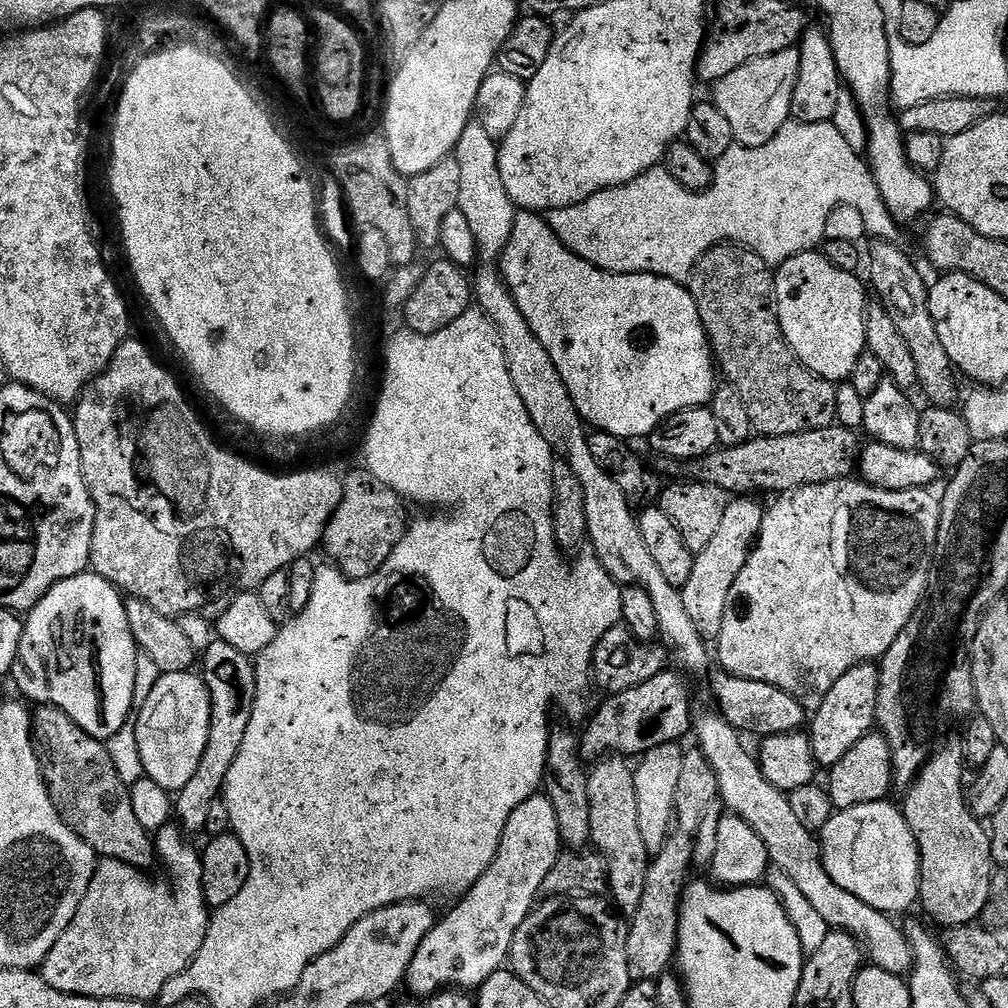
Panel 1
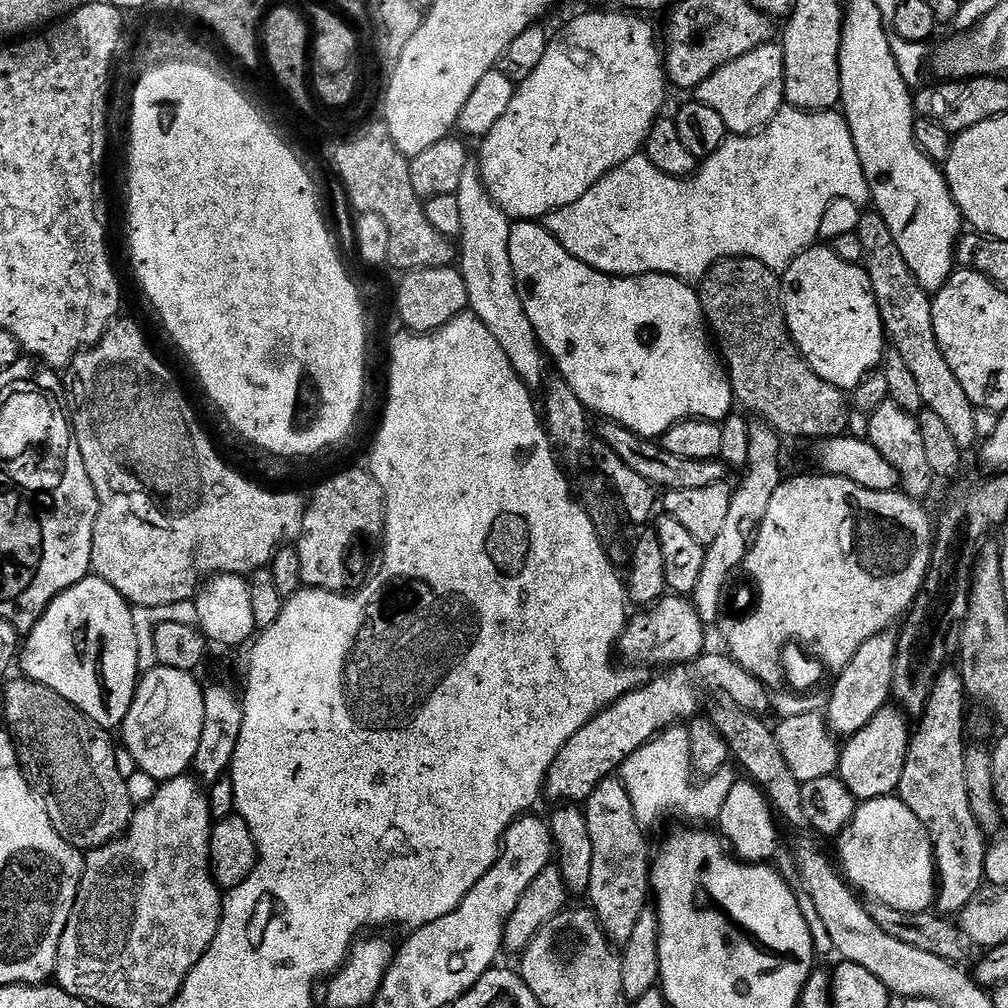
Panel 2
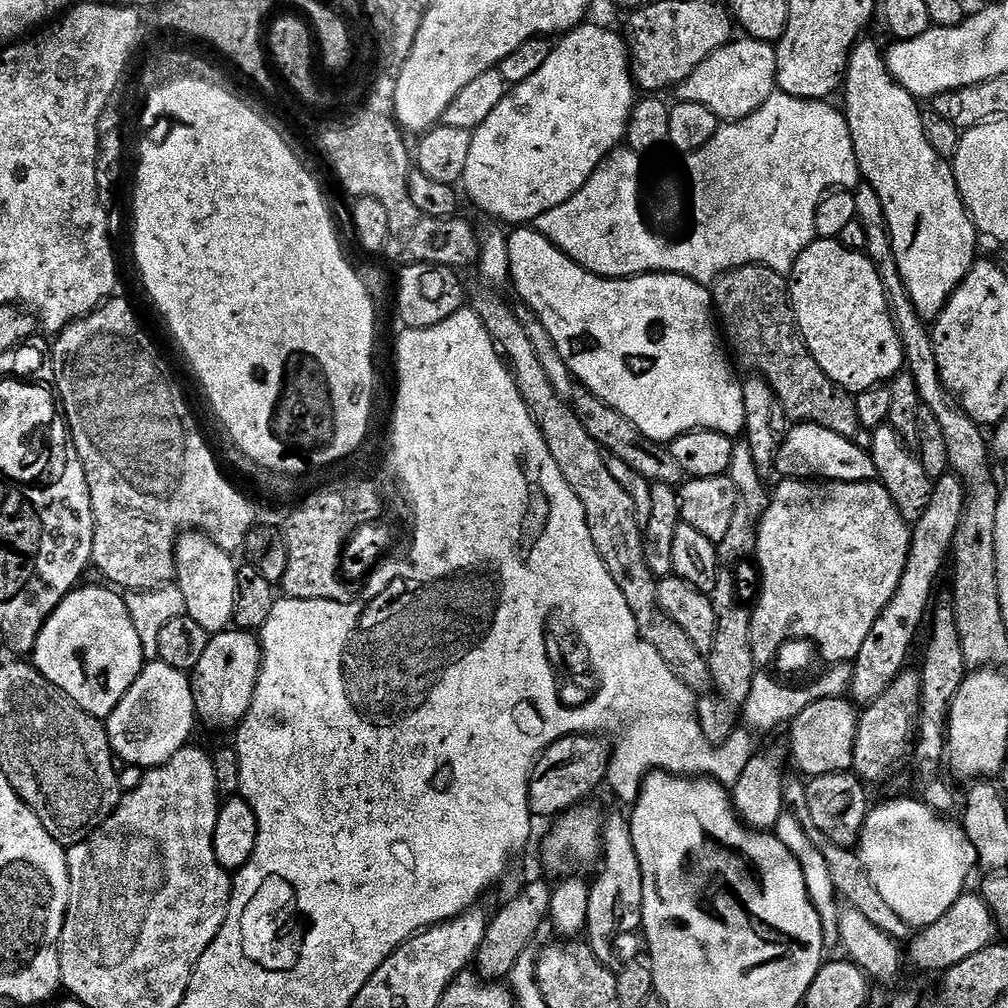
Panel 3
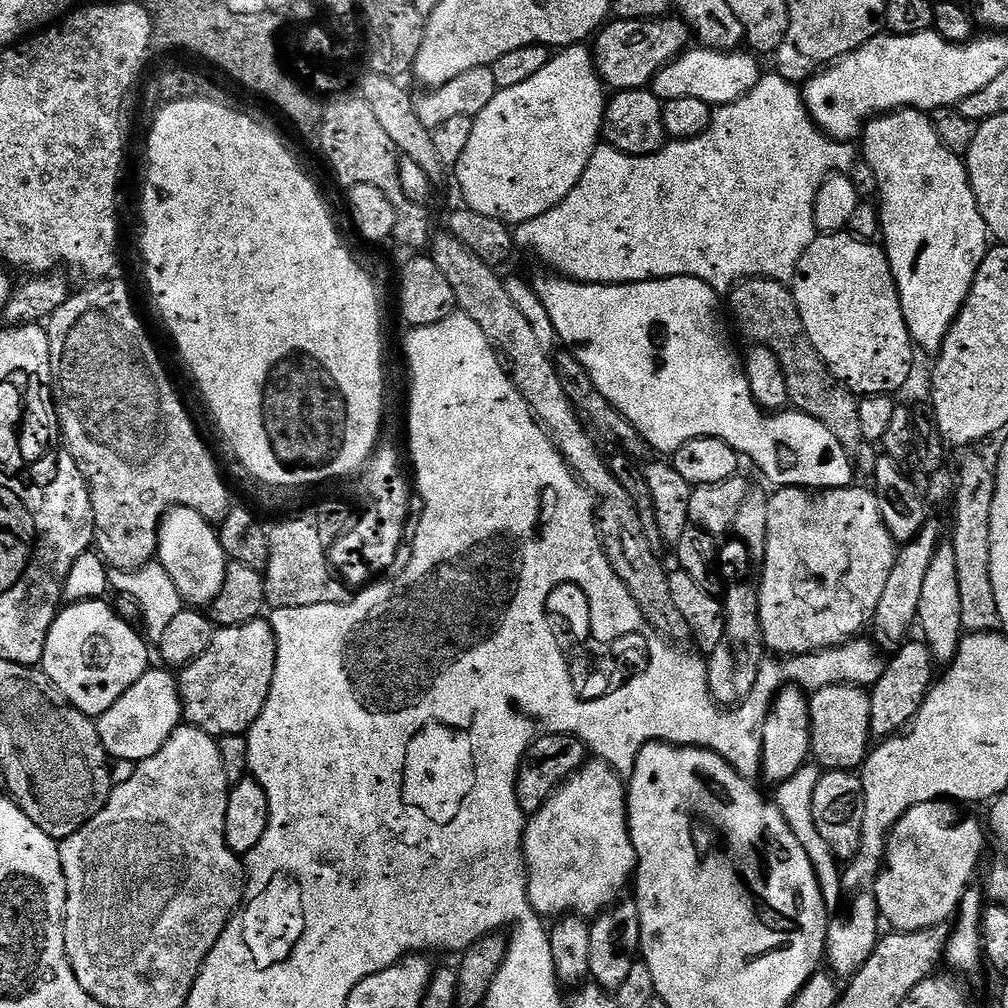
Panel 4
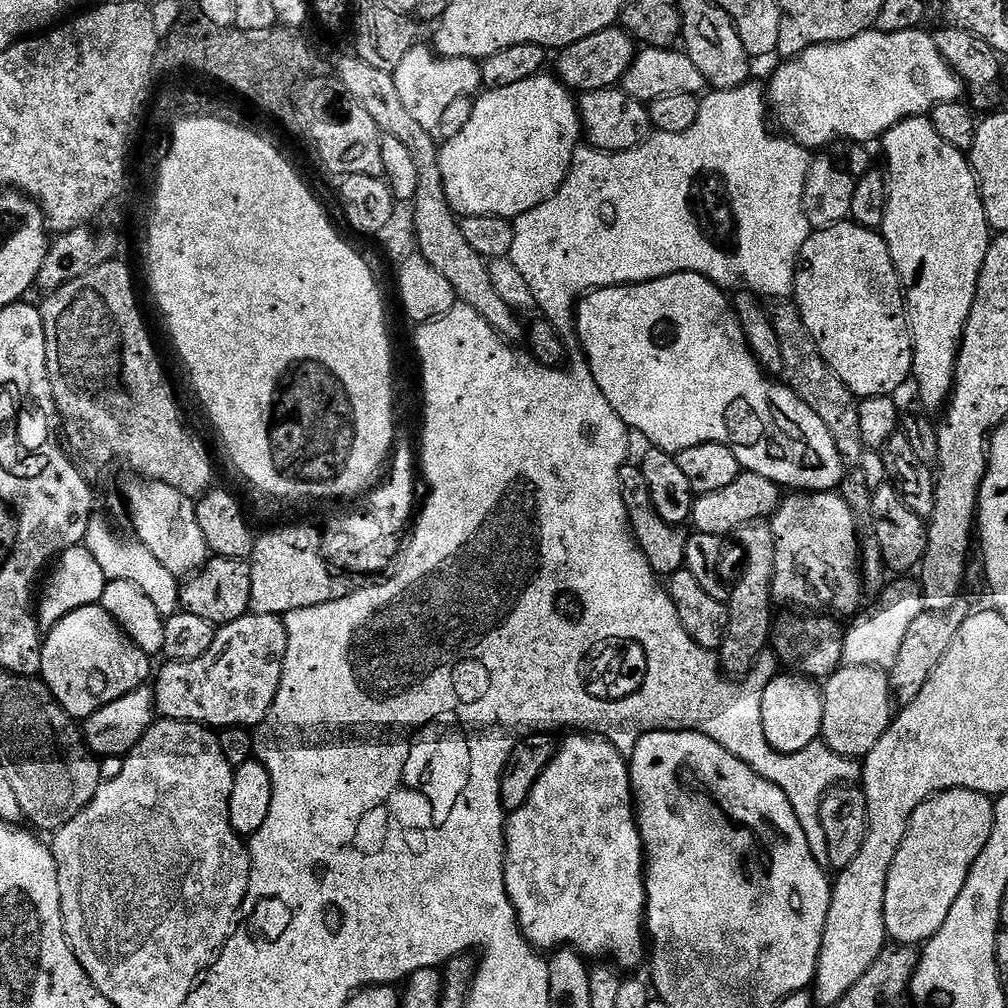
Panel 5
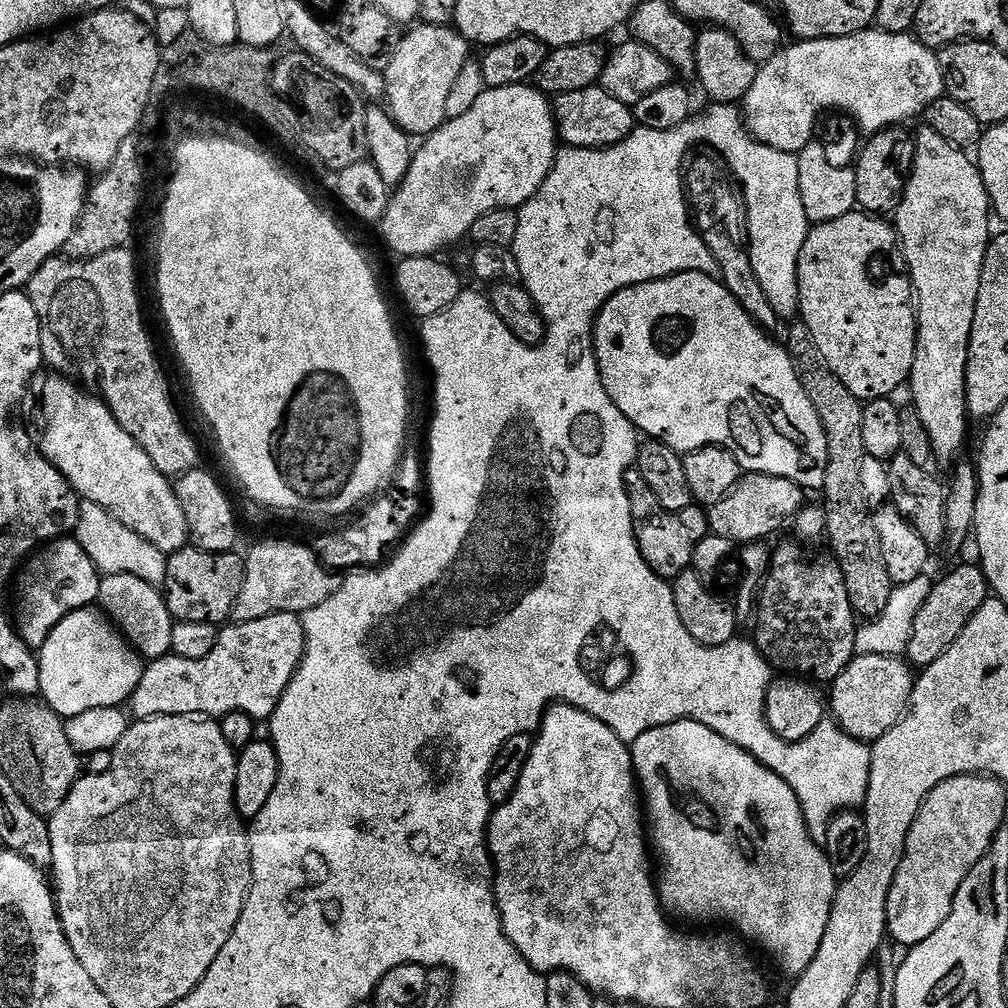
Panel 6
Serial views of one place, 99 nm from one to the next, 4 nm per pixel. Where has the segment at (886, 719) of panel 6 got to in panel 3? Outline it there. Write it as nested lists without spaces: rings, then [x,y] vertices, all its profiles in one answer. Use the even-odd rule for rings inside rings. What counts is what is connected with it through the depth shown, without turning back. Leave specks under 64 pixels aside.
[[[831,696],[830,698],[822,698],[818,702],[814,702],[810,706],[806,706],[806,710],[799,712],[790,722],[792,733],[788,736],[788,746],[792,750],[792,760],[801,768],[808,778],[820,775],[834,775],[836,773],[847,773],[852,768],[854,762],[854,744],[856,735],[858,734],[858,708],[851,699]]]

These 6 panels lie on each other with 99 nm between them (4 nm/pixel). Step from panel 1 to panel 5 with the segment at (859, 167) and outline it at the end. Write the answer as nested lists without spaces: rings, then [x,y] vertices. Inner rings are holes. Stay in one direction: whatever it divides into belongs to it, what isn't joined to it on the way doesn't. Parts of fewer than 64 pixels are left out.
[[[749,82],[749,83],[746,83],[746,84],[743,84],[743,86],[741,86],[741,88],[740,88],[740,89],[738,89],[738,88],[732,88],[732,89],[730,89],[730,90],[729,90],[729,91],[728,91],[728,92],[717,92],[717,91],[715,91],[715,90],[712,90],[712,91],[709,91],[709,92],[708,92],[708,93],[707,93],[707,95],[705,95],[705,96],[704,96],[704,97],[703,97],[703,99],[701,99],[701,101],[700,101],[700,109],[699,109],[699,110],[698,110],[698,118],[694,118],[694,126],[690,126],[690,130],[682,130],[682,131],[681,131],[681,132],[658,132],[658,131],[653,131],[653,133],[652,133],[652,135],[651,135],[651,136],[649,136],[649,138],[648,138],[648,140],[647,140],[647,141],[646,141],[646,142],[642,142],[642,146],[638,146],[638,147],[637,147],[637,148],[635,148],[635,149],[634,149],[634,150],[626,150],[626,151],[625,151],[625,152],[613,152],[613,153],[611,153],[611,152],[598,152],[598,151],[596,151],[596,149],[595,149],[595,148],[593,148],[593,147],[591,147],[591,146],[580,146],[580,147],[577,147],[577,149],[576,149],[576,153],[575,153],[575,154],[574,154],[574,158],[573,158],[573,159],[572,159],[572,165],[571,165],[571,166],[570,166],[570,170],[569,170],[569,171],[568,171],[568,177],[567,177],[567,178],[565,178],[565,179],[564,179],[564,181],[563,181],[563,182],[562,182],[562,186],[561,186],[561,187],[560,187],[560,189],[559,189],[559,190],[558,190],[558,191],[557,191],[557,192],[555,192],[555,194],[553,194],[553,195],[552,195],[552,197],[551,197],[551,198],[550,198],[550,199],[548,199],[548,200],[547,200],[547,201],[546,201],[546,202],[542,202],[542,206],[534,206],[534,210],[530,210],[530,211],[529,211],[529,212],[527,212],[527,213],[526,213],[526,214],[522,214],[522,215],[521,215],[521,216],[517,216],[517,217],[516,217],[516,219],[515,219],[515,221],[514,221],[514,227],[515,227],[515,229],[516,229],[516,237],[515,237],[515,238],[514,238],[514,246],[513,246],[513,247],[512,247],[512,256],[513,256],[513,257],[516,257],[516,258],[521,258],[521,257],[520,257],[520,256],[525,256],[525,258],[526,258],[526,259],[528,259],[528,264],[527,264],[527,263],[526,263],[526,271],[527,271],[527,273],[528,273],[528,281],[529,281],[529,282],[530,282],[530,286],[531,286],[531,287],[532,287],[532,288],[534,288],[534,289],[537,289],[537,290],[543,290],[543,288],[552,288],[552,313],[550,313],[550,319],[551,319],[551,321],[552,321],[552,324],[553,324],[553,326],[554,326],[554,327],[556,327],[556,329],[557,329],[557,330],[559,330],[559,331],[560,331],[560,333],[561,333],[561,334],[568,334],[568,333],[571,333],[571,332],[572,332],[572,331],[573,331],[573,328],[574,328],[574,309],[575,309],[575,307],[576,307],[576,305],[577,305],[577,303],[578,303],[578,301],[579,301],[579,300],[580,300],[580,299],[581,299],[581,298],[583,298],[583,297],[585,297],[585,296],[587,296],[587,295],[588,295],[588,293],[589,293],[589,292],[595,292],[595,291],[596,291],[596,289],[598,289],[598,288],[619,288],[619,287],[620,287],[620,285],[622,285],[622,284],[641,284],[641,283],[642,283],[642,282],[650,282],[650,281],[651,281],[651,280],[657,280],[657,279],[658,279],[658,278],[662,278],[662,277],[663,277],[663,276],[669,276],[669,275],[670,275],[670,274],[678,274],[678,273],[679,273],[679,272],[693,272],[693,273],[694,273],[694,274],[702,274],[702,275],[703,275],[703,276],[704,276],[704,277],[706,277],[706,278],[707,278],[707,279],[708,279],[708,280],[709,280],[709,281],[710,281],[710,282],[714,282],[714,283],[715,283],[715,284],[716,284],[716,285],[718,285],[718,286],[719,286],[719,287],[720,287],[720,288],[722,288],[722,289],[725,289],[725,290],[728,290],[728,289],[731,289],[731,288],[730,288],[730,286],[731,286],[731,284],[732,284],[732,283],[734,283],[734,284],[736,284],[736,283],[738,283],[738,282],[739,282],[739,280],[742,280],[742,281],[744,281],[744,282],[746,282],[746,283],[747,283],[747,284],[745,284],[745,285],[746,285],[746,286],[747,286],[747,287],[748,287],[748,288],[749,288],[749,289],[751,289],[751,291],[753,291],[753,292],[754,292],[754,293],[756,293],[756,295],[758,295],[758,296],[760,296],[760,297],[762,297],[762,298],[767,298],[767,296],[768,296],[768,297],[770,297],[770,298],[778,298],[778,299],[777,299],[777,300],[784,300],[784,299],[787,299],[787,298],[788,298],[788,297],[791,297],[791,296],[792,296],[792,295],[793,295],[793,294],[794,294],[794,293],[795,293],[795,278],[796,278],[796,266],[797,266],[797,262],[798,262],[798,261],[799,261],[799,260],[800,260],[800,254],[801,254],[801,250],[802,250],[802,246],[804,246],[804,245],[805,245],[805,242],[806,242],[806,241],[808,241],[808,239],[809,239],[809,237],[810,237],[810,236],[811,236],[811,233],[812,233],[812,229],[811,229],[811,228],[810,228],[810,226],[809,226],[809,219],[808,219],[808,218],[806,218],[806,212],[805,212],[805,208],[804,208],[804,196],[805,196],[805,180],[806,180],[806,178],[807,178],[807,177],[808,177],[808,172],[809,172],[809,166],[810,166],[810,164],[811,164],[811,161],[812,161],[812,156],[811,156],[811,153],[810,153],[810,152],[809,152],[809,149],[807,149],[807,148],[804,148],[804,147],[802,147],[802,146],[801,146],[801,145],[800,145],[800,144],[799,144],[799,143],[797,143],[797,142],[796,142],[796,141],[795,141],[795,140],[793,140],[793,139],[791,139],[791,138],[787,138],[787,137],[784,137],[784,136],[783,136],[783,135],[780,135],[780,134],[775,134],[775,135],[776,135],[776,136],[774,136],[774,135],[773,135],[773,134],[772,134],[772,133],[771,133],[771,132],[770,132],[770,130],[769,130],[769,128],[768,128],[768,124],[769,124],[769,125],[770,125],[770,105],[769,105],[769,103],[768,103],[768,97],[767,97],[767,95],[766,95],[766,88],[765,88],[765,85],[764,85],[764,84],[763,84],[763,83],[761,83],[761,84],[755,84],[755,82]],[[705,174],[719,174],[719,175],[720,175],[720,176],[721,176],[721,179],[722,179],[722,180],[723,180],[723,183],[724,183],[724,185],[725,185],[725,193],[726,193],[726,199],[727,199],[727,201],[728,201],[728,203],[729,203],[729,208],[730,208],[730,209],[731,209],[731,211],[732,211],[732,216],[733,216],[733,221],[734,221],[734,229],[735,229],[735,228],[736,228],[736,252],[726,252],[726,253],[724,253],[724,252],[723,252],[723,250],[722,250],[722,249],[720,249],[720,248],[719,248],[719,246],[718,246],[718,245],[716,245],[716,244],[715,244],[715,242],[714,242],[714,241],[712,241],[712,240],[711,240],[711,238],[710,238],[710,237],[708,237],[708,236],[707,236],[707,234],[706,234],[706,233],[704,233],[704,232],[703,232],[703,230],[702,230],[702,229],[700,229],[700,224],[701,224],[701,221],[700,221],[700,220],[699,220],[699,219],[698,219],[698,216],[697,216],[697,220],[698,220],[698,221],[696,221],[696,216],[695,216],[695,214],[694,214],[694,213],[692,213],[692,204],[693,204],[693,208],[694,208],[694,189],[695,189],[695,188],[696,188],[696,187],[697,187],[697,184],[698,184],[698,181],[699,181],[699,180],[700,180],[700,179],[701,179],[701,177],[703,177],[703,176],[704,176],[704,175],[705,175]]]

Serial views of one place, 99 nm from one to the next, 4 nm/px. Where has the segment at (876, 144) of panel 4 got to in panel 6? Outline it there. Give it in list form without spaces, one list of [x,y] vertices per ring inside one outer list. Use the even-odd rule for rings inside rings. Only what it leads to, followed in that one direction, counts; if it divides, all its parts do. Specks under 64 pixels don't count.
[[[926,126],[921,127],[920,133],[915,133],[914,139],[916,157],[908,176],[908,185],[904,188],[904,197],[894,213],[894,227],[900,237],[904,260],[908,263],[908,275],[912,277],[916,310],[916,353],[910,377],[911,403],[922,418],[922,426],[926,426],[926,434],[930,434],[937,461],[944,462],[954,459],[968,440],[970,417],[966,402],[966,366],[974,310],[978,302],[978,286],[982,282],[982,266],[990,243],[990,205],[977,161],[973,157],[971,160],[967,151],[954,147],[946,142],[946,138],[934,134],[934,130]]]

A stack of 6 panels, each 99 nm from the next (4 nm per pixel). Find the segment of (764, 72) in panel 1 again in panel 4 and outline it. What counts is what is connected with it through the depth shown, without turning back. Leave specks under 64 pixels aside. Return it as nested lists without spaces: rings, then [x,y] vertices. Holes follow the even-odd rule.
[[[692,46],[659,72],[652,79],[650,88],[662,102],[674,98],[698,98],[710,106],[733,104],[738,102],[738,98],[754,90],[754,86],[760,81],[762,69],[755,59],[759,60],[748,50],[727,53],[703,46]]]

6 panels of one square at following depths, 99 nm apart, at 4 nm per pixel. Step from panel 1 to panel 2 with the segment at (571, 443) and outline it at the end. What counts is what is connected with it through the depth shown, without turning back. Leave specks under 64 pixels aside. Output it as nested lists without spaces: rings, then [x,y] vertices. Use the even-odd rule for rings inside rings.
[[[469,166],[462,174],[462,182],[458,182],[458,190],[454,194],[454,208],[458,213],[458,267],[466,282],[466,294],[468,295],[468,308],[471,315],[477,316],[485,326],[494,334],[498,346],[510,358],[510,366],[516,372],[518,378],[528,386],[536,390],[536,387],[543,385],[546,380],[544,376],[544,364],[546,356],[540,347],[540,340],[536,336],[534,326],[530,326],[530,318],[526,318],[526,310],[522,306],[522,298],[516,289],[514,278],[514,266],[510,266],[510,230],[513,221],[506,213],[496,206],[490,198],[490,194],[484,185],[484,179],[480,176],[480,169],[476,166]]]

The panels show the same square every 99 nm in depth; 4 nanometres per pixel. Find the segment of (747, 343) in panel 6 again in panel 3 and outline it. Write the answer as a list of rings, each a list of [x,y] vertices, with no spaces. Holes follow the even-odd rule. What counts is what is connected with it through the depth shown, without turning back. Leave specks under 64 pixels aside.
[[[520,226],[513,232],[516,233],[508,236],[511,287],[516,287],[519,303],[534,310],[538,322],[546,326],[550,338],[554,338],[554,346],[558,346],[558,354],[562,354],[562,362],[566,362],[583,387],[606,402],[606,406],[618,410],[622,418],[630,418],[646,438],[662,445],[700,428],[733,438],[743,433],[744,385],[732,369],[733,357],[718,327],[714,296],[705,285],[673,272],[649,272],[647,276],[629,276],[627,280],[609,280],[578,266],[578,262],[562,254],[535,227]],[[797,423],[789,427],[774,468],[781,472],[781,477],[789,480],[867,484],[877,479],[871,452],[860,450],[855,439],[834,434],[834,430],[826,430],[817,424]]]

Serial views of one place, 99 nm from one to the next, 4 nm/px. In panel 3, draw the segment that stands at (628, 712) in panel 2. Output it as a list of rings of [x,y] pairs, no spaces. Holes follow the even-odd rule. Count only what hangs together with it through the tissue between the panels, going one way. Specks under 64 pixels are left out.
[[[577,734],[558,738],[536,757],[532,765],[532,777],[528,783],[528,805],[533,817],[552,816],[559,818],[581,802],[608,778],[608,763],[612,760],[609,741],[596,734]]]

